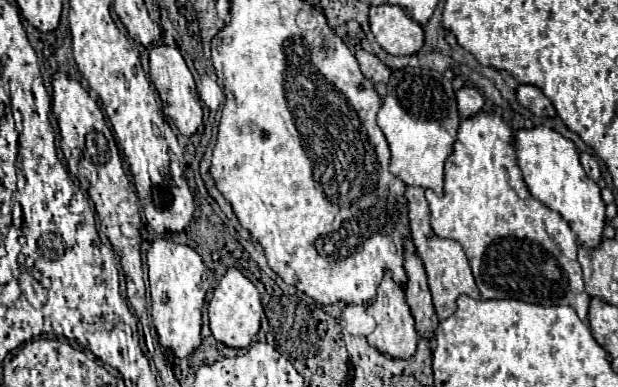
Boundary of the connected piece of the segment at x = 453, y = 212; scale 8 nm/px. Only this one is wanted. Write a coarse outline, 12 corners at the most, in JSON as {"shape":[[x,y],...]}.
{"shape":[[498,114],[462,120],[430,224],[484,300],[590,296]]}

